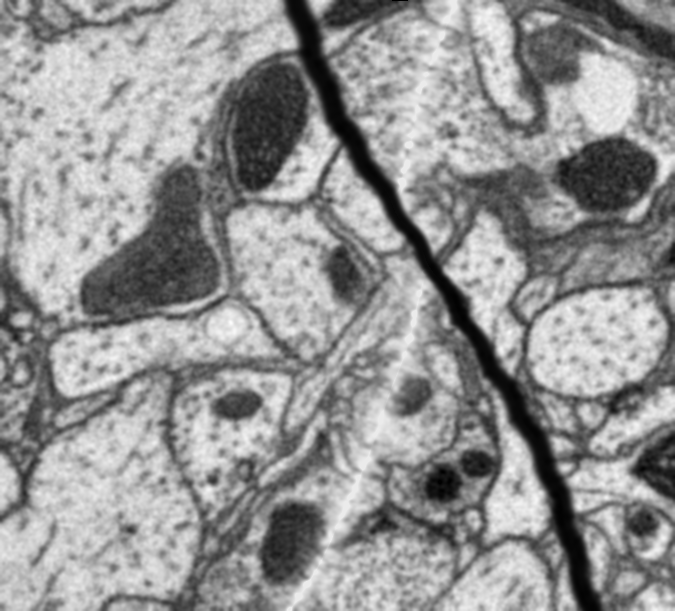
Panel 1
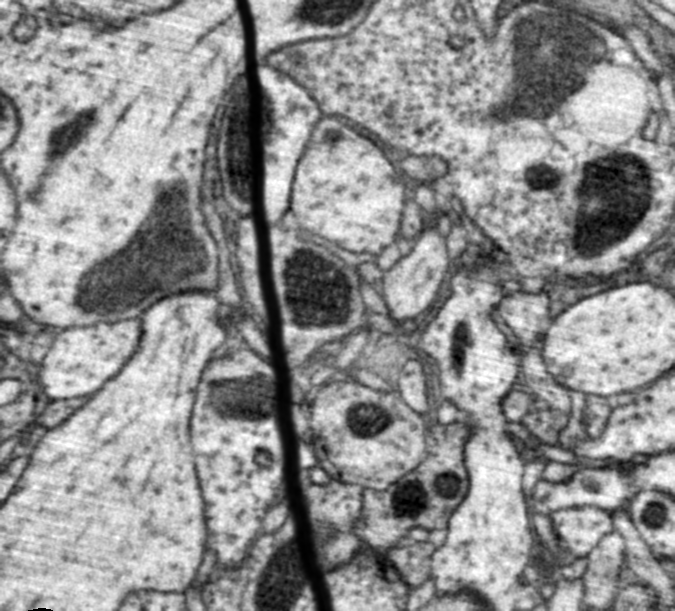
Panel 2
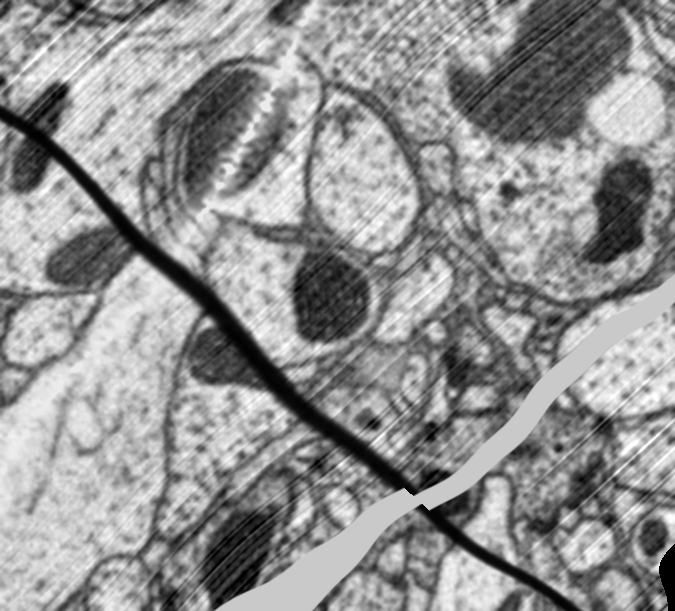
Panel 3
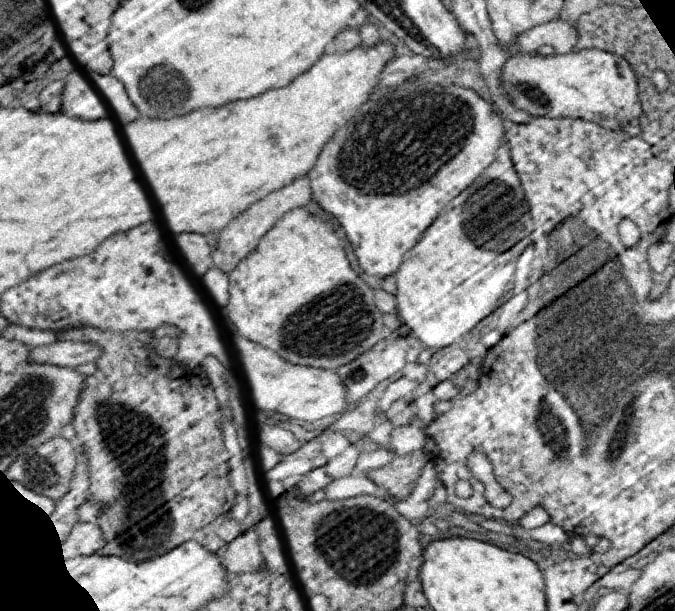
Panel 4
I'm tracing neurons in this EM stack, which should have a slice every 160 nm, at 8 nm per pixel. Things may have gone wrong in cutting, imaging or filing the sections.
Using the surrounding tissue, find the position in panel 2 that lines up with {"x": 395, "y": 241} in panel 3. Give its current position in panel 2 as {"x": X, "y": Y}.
{"x": 387, "y": 243}

